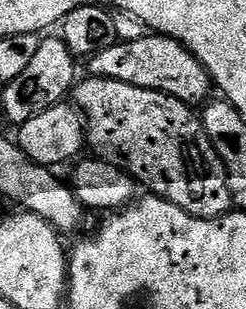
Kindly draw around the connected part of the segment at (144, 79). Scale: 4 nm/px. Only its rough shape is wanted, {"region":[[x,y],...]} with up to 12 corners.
{"region":[[145,34],[89,57],[91,76],[191,106],[210,71],[179,40]]}

